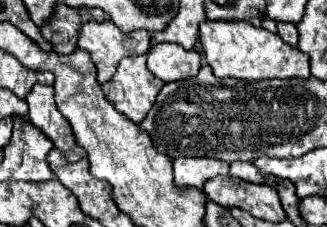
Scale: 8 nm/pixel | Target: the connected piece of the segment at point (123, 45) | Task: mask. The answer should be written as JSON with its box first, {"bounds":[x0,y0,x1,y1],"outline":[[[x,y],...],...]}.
{"bounds":[78,21,150,83],"outline":[[[90,21],[80,27],[78,47],[90,53],[98,69],[98,81],[106,83],[114,75],[120,59],[142,55],[150,49],[150,33],[122,33],[112,21]]]}

